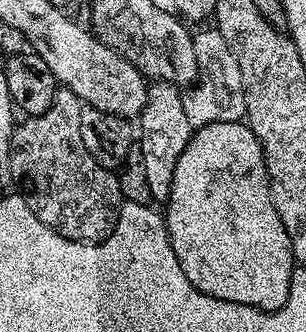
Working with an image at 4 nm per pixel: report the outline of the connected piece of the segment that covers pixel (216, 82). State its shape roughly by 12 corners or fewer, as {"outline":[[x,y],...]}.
{"outline":[[215,28],[194,34],[191,127],[246,117],[240,65]]}

